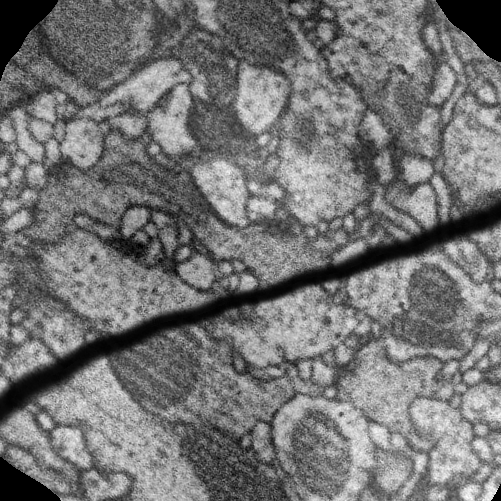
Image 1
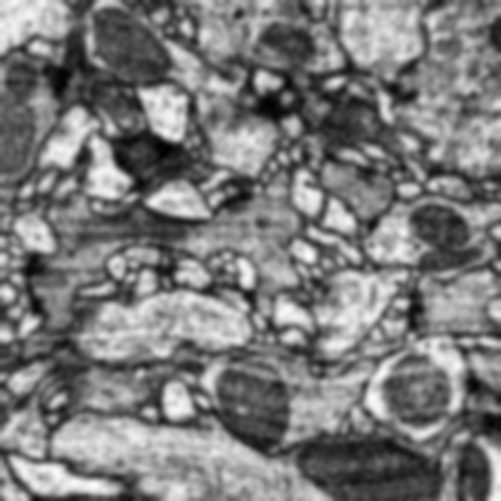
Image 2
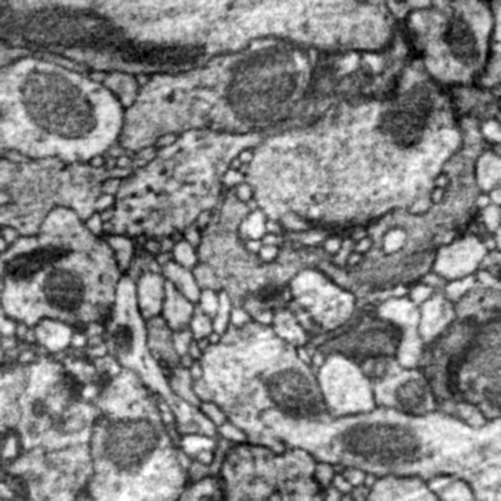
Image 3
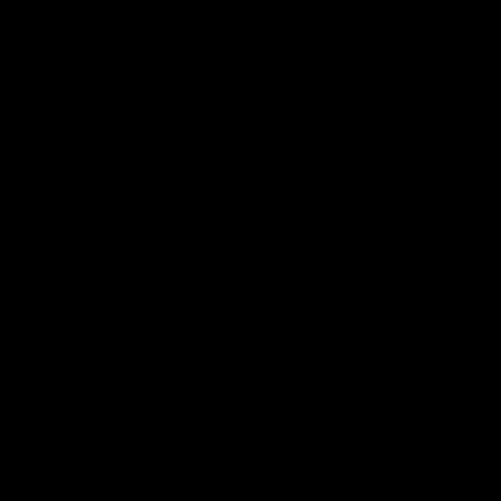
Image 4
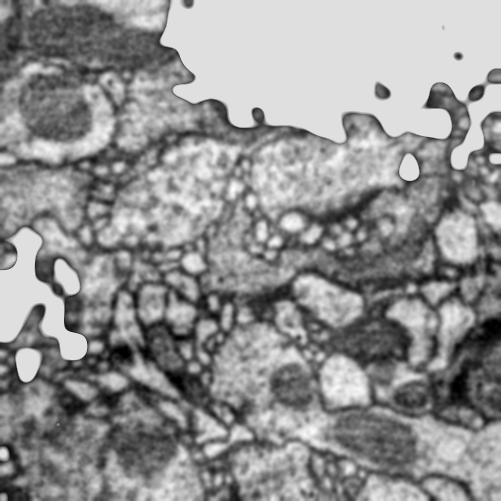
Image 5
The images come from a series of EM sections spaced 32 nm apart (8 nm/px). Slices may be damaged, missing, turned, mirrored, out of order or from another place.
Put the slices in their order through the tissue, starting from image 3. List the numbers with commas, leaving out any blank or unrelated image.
3, 5, 1, 2

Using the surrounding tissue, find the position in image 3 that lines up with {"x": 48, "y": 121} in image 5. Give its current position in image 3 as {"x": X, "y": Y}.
{"x": 56, "y": 121}

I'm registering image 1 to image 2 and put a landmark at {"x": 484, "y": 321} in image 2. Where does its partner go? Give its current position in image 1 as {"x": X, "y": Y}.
{"x": 401, "y": 416}

